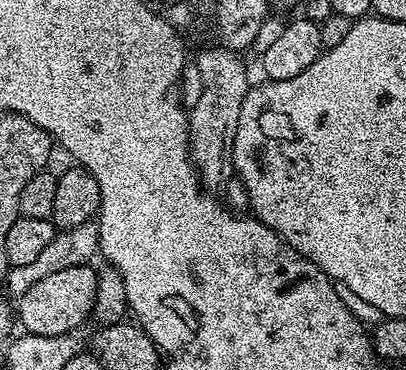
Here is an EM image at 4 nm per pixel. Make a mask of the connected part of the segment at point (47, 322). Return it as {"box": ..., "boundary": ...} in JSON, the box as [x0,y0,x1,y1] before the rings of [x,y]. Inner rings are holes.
{"box":[18,264,98,336],"boundary":[[[88,264],[65,268],[32,284],[25,294],[18,298],[19,325],[21,322],[27,333],[38,336],[62,336],[79,331],[80,325],[93,313],[96,300],[98,274],[91,268]]]}

